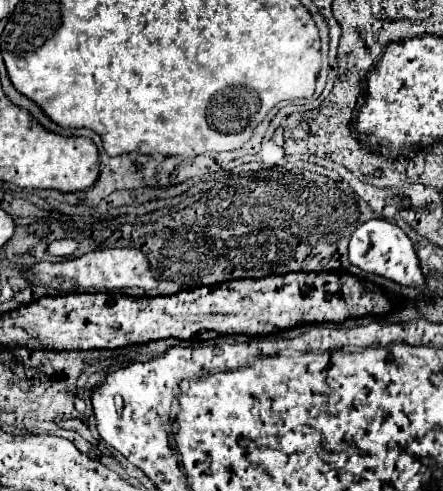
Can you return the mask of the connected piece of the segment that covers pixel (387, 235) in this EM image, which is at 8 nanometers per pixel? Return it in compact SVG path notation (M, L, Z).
M375 218L375 220L369 220L363 226L359 226L353 232L351 242L349 242L349 260L357 268L371 272L371 274L385 276L397 284L413 286L417 290L425 288L425 276L419 268L419 258L415 254L411 240L407 238L407 234L397 224L393 224L389 220Z

